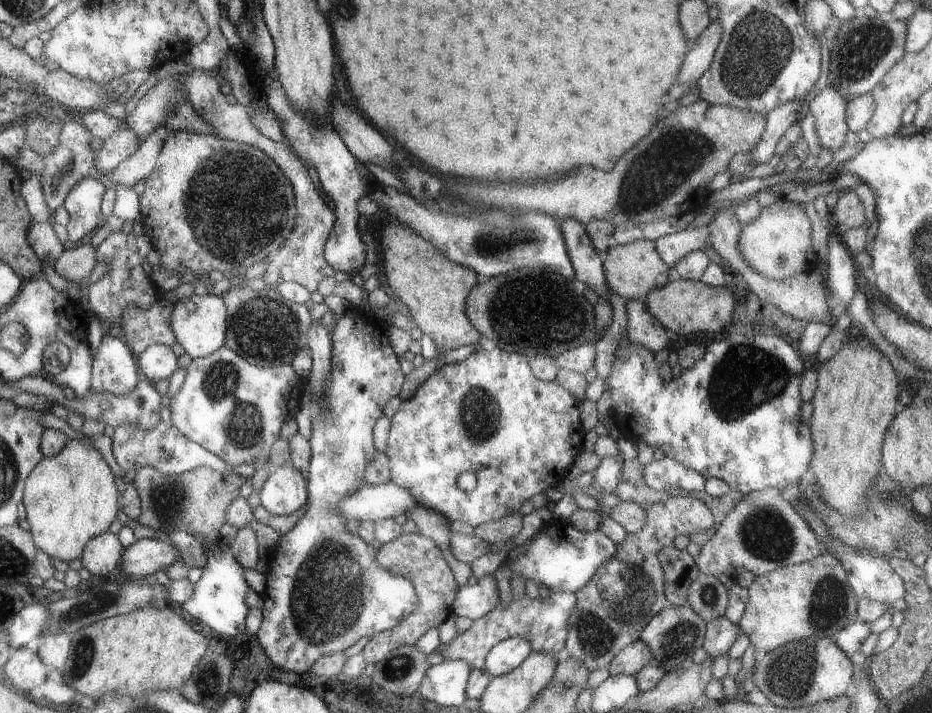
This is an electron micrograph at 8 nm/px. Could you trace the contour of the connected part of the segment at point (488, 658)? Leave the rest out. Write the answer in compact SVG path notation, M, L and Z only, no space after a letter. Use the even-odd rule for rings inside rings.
M507 637L491 647L485 655L482 669L492 678L507 674L519 666L531 652L530 644L523 637Z

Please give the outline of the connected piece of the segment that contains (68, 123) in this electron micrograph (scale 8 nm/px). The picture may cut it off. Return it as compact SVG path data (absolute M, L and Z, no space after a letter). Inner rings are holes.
M61 116L61 127L58 134L57 146L49 154L40 155L36 152L22 149L18 157L11 158L17 169L25 168L40 178L43 202L53 212L61 206L67 191L81 178L90 174L94 166L97 151L89 145L92 134L77 119Z

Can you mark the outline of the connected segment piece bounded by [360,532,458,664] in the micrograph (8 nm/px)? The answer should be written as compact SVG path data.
M401 532L396 539L383 543L375 550L374 557L379 566L391 574L409 579L416 592L417 602L413 612L402 619L400 618L394 627L368 637L369 640L360 651L366 664L375 664L398 646L413 645L427 630L433 627L437 628L451 614L451 603L458 589L451 570L443 558L443 552L431 538L421 535L419 532Z

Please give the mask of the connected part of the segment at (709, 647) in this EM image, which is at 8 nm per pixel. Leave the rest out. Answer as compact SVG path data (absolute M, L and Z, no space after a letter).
M723 615L706 623L701 647L711 658L725 655L738 634L740 630L737 623L733 624Z

